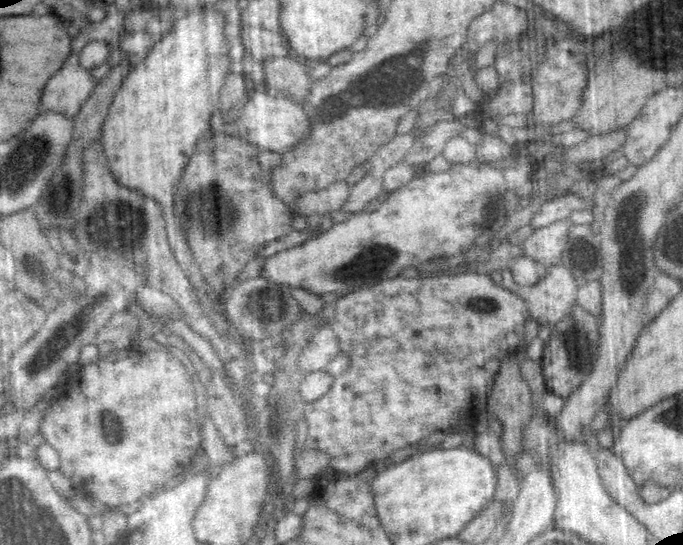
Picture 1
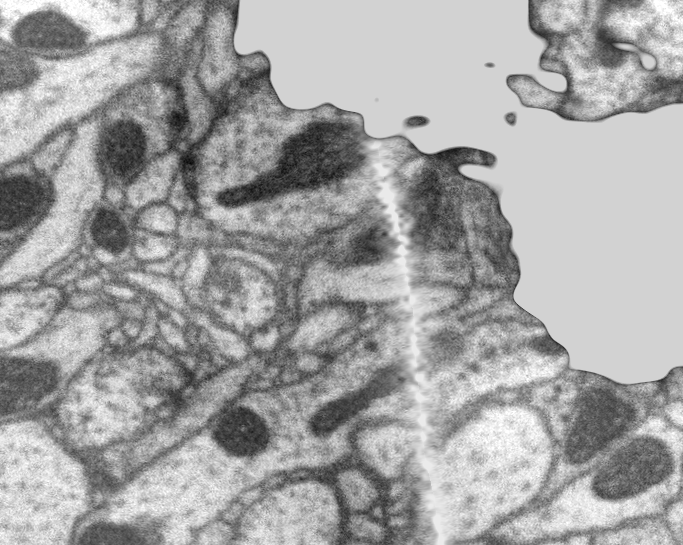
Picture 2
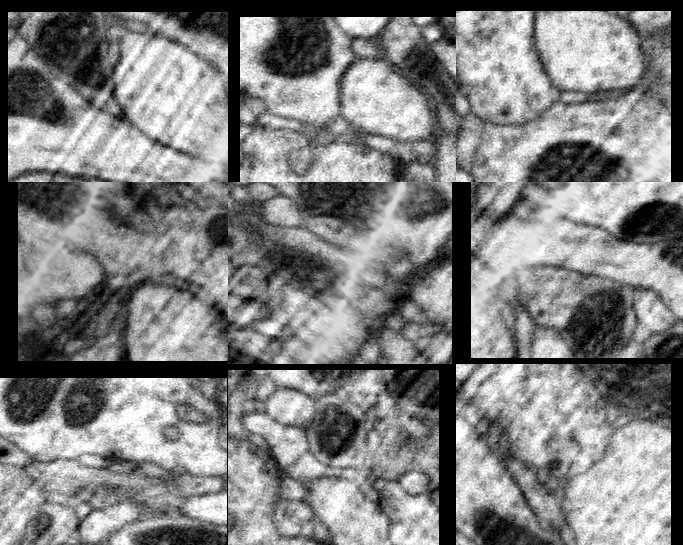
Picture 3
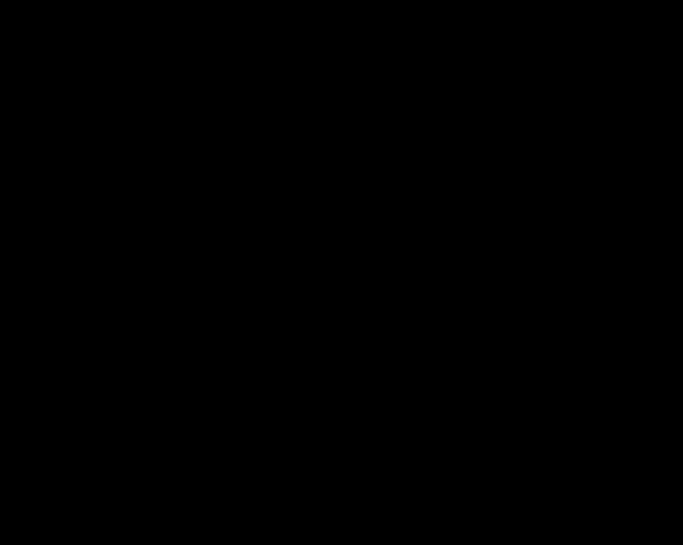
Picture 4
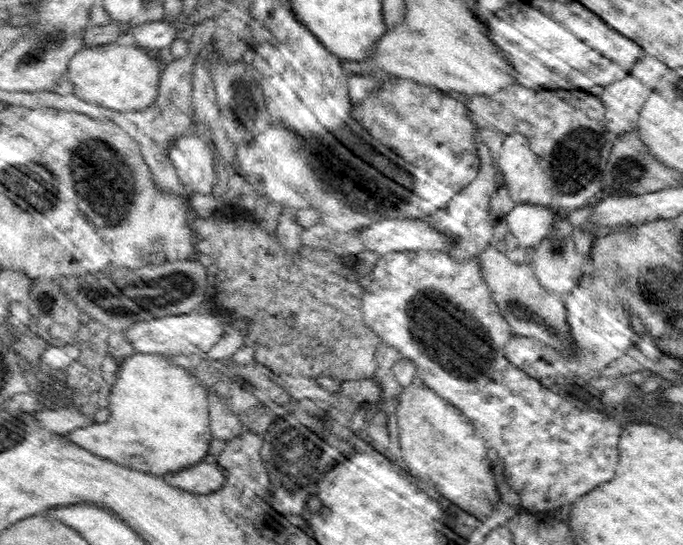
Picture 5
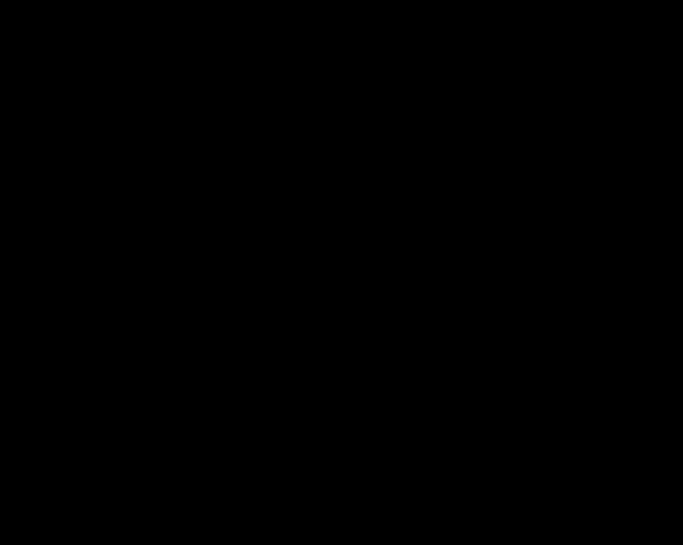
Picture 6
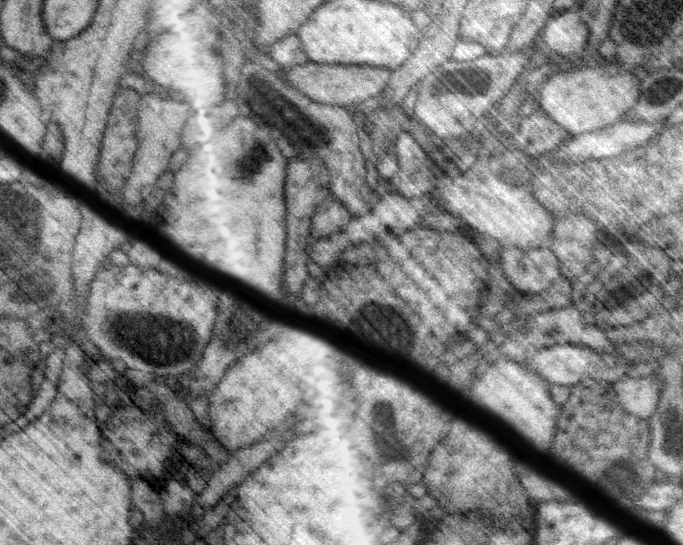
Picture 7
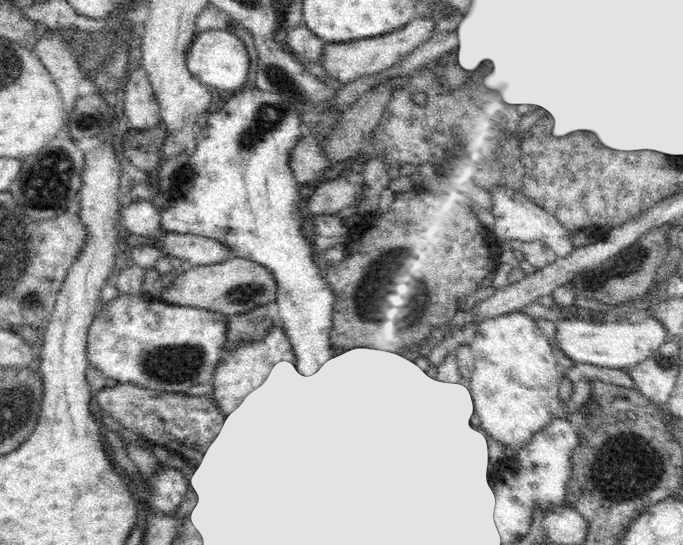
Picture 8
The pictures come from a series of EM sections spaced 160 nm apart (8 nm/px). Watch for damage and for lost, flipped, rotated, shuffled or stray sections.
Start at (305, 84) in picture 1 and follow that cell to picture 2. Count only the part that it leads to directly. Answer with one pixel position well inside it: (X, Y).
(358, 493)

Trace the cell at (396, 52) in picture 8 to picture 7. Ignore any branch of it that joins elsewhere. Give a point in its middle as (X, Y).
(347, 85)

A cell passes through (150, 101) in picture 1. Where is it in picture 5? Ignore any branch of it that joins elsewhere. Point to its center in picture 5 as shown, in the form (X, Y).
(159, 426)

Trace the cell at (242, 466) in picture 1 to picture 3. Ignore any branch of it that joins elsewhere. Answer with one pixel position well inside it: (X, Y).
(375, 99)

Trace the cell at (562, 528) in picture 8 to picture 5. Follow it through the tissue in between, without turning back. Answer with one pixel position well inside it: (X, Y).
(203, 478)

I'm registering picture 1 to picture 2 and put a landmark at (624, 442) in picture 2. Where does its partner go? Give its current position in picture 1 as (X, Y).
(28, 194)

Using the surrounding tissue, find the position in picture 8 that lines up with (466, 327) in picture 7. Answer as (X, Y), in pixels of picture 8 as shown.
(474, 290)

